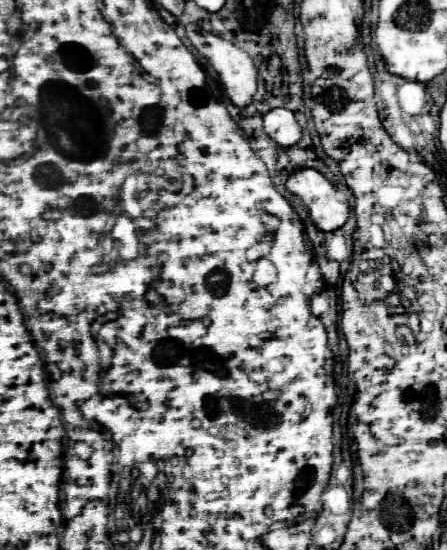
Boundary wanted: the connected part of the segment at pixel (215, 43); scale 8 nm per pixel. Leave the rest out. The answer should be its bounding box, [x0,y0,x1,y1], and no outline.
[187,25,257,107]

